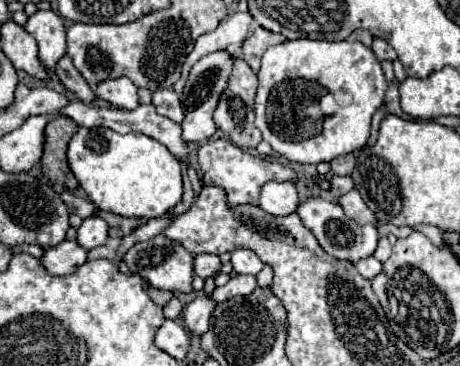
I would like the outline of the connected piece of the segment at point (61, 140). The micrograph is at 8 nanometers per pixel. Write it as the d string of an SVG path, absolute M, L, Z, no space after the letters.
M55 117L45 127L45 151L41 157L41 169L43 175L53 181L61 183L69 189L75 189L79 183L73 177L69 165L67 165L67 143L71 135L77 131L77 123L69 117Z

